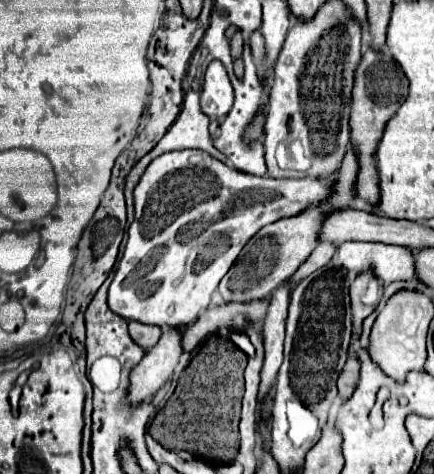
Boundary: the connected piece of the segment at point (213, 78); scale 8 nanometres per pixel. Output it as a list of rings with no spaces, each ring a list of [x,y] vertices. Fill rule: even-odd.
[[[212,60],[208,64],[204,84],[202,84],[202,98],[200,106],[202,112],[210,118],[222,118],[234,104],[234,88],[230,84],[228,72],[220,60]]]

